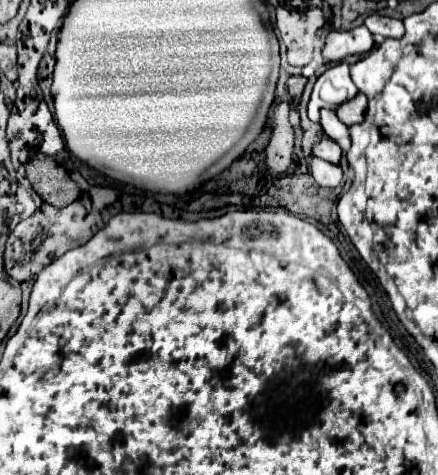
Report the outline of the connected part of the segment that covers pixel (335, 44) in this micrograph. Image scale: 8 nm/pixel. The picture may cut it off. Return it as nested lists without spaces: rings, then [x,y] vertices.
[[[361,25],[351,31],[331,31],[323,49],[323,57],[329,63],[339,63],[349,55],[365,55],[373,49],[375,41],[371,31]]]

